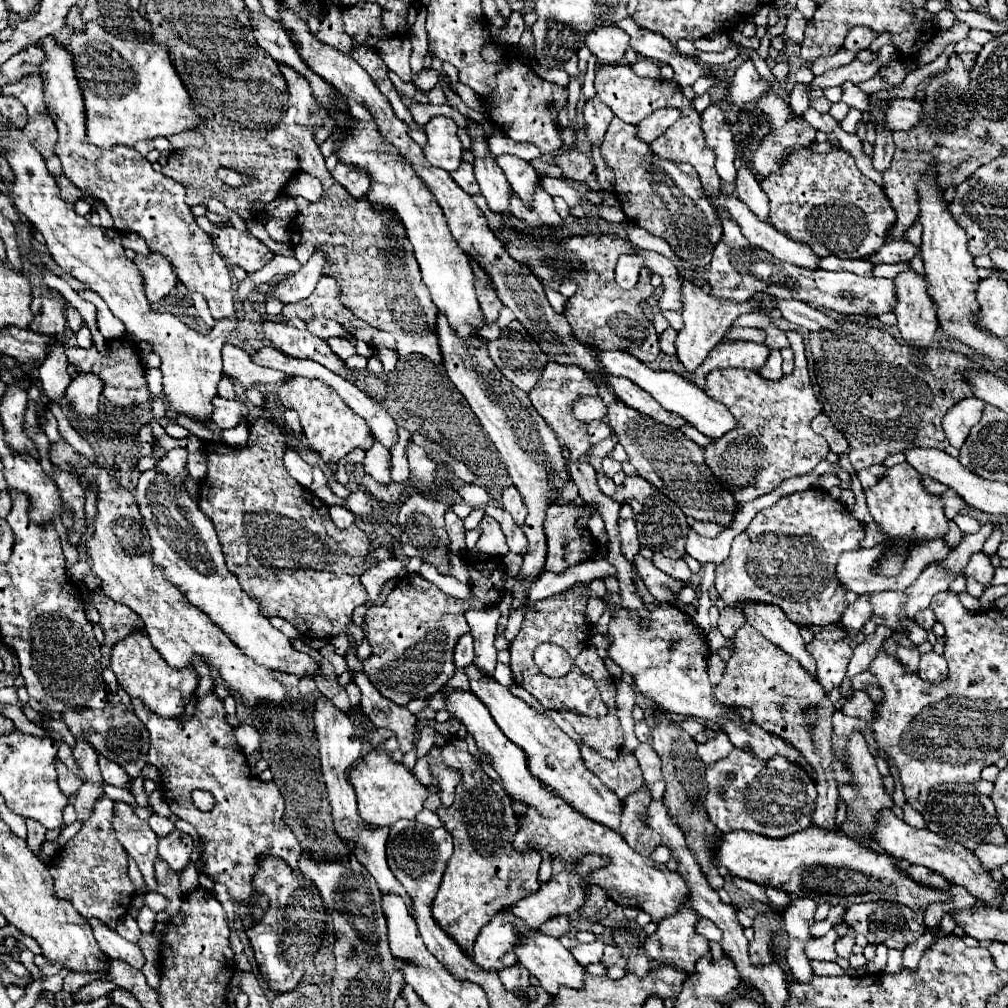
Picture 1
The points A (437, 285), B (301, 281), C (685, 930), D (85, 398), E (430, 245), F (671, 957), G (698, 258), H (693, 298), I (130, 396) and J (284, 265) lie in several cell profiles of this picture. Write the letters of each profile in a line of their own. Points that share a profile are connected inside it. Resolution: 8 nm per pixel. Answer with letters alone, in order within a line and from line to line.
A E
B
C F
D
G
H
I
J

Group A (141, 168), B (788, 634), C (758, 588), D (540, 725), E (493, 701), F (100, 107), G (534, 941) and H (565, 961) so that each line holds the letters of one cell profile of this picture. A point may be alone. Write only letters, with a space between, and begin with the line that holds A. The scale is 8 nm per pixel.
A
B
C
D E
F
G H

